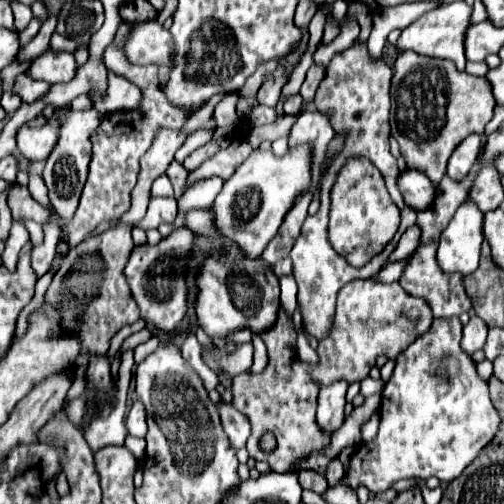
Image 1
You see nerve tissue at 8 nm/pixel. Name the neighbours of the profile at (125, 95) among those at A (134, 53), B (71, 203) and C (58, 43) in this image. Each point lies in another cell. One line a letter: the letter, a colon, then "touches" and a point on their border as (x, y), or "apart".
A: apart
B: touches (97, 111)
C: apart

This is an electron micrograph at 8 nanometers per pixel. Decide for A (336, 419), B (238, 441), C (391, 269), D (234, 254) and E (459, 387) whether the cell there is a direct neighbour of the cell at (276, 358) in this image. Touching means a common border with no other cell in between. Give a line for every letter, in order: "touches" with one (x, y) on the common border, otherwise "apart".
A: touches (317, 403)
B: touches (247, 421)
C: touches (385, 282)
D: touches (274, 323)
E: touches (415, 338)

